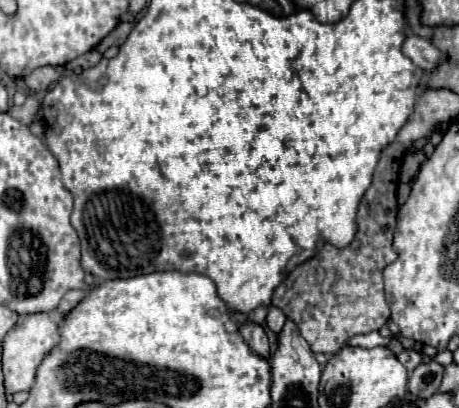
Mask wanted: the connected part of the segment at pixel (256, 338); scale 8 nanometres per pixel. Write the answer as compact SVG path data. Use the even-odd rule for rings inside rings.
M249 323L249 325L243 325L239 327L241 331L241 337L247 341L251 353L263 357L263 359L269 359L271 357L271 351L269 351L269 341L267 341L267 335L265 335L265 329L255 325L255 323Z

